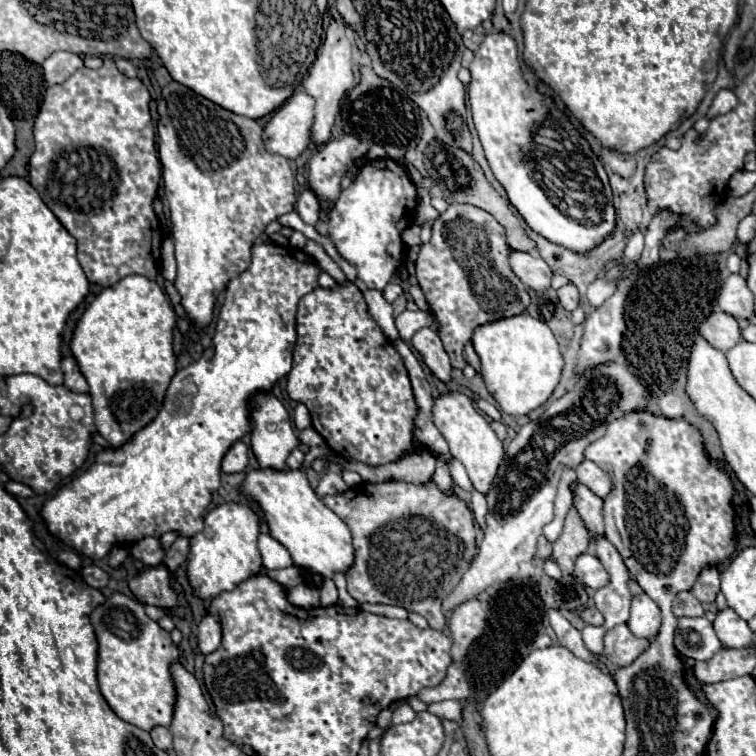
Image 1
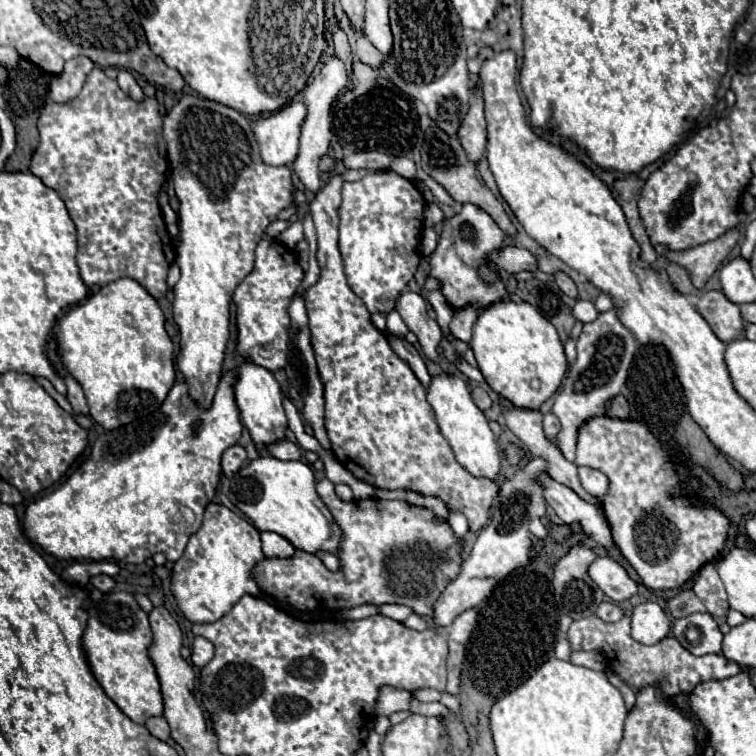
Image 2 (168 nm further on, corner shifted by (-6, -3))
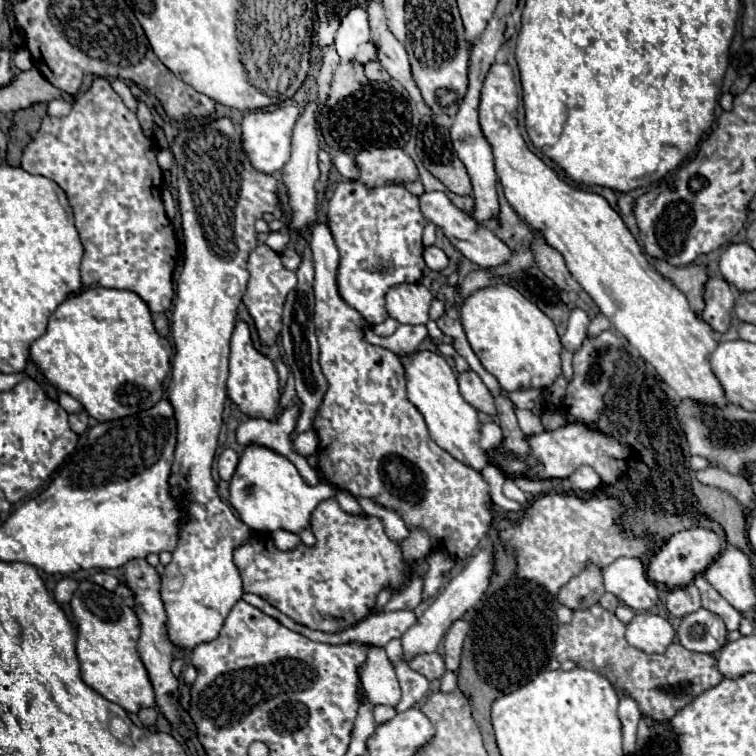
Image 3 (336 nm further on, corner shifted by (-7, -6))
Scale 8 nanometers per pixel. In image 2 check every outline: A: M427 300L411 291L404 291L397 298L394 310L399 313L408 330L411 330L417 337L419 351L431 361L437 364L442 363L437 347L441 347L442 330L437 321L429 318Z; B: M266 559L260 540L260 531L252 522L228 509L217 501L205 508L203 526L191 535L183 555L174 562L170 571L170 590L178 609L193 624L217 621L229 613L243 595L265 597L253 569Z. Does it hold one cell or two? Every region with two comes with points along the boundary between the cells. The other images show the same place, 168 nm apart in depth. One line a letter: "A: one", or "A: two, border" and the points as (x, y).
A: one
B: one

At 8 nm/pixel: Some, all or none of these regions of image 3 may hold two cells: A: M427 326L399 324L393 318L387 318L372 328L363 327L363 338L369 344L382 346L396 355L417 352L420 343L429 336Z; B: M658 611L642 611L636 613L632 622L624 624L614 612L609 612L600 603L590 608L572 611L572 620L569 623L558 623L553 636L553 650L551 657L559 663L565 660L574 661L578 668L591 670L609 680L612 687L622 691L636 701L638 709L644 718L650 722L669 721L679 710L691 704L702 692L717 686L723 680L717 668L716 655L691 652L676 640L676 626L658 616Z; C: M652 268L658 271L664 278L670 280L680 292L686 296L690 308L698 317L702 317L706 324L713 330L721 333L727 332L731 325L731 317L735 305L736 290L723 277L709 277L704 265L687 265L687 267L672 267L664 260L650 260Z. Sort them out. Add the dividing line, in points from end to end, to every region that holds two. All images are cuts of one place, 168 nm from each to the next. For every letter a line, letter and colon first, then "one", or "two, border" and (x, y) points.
A: two, border (399, 324), (390, 335), (386, 336), (377, 335), (371, 328)
B: two, border (625, 624), (625, 639), (634, 647), (647, 653), (662, 653), (675, 639)
C: two, border (708, 276), (703, 286), (704, 307), (702, 316)

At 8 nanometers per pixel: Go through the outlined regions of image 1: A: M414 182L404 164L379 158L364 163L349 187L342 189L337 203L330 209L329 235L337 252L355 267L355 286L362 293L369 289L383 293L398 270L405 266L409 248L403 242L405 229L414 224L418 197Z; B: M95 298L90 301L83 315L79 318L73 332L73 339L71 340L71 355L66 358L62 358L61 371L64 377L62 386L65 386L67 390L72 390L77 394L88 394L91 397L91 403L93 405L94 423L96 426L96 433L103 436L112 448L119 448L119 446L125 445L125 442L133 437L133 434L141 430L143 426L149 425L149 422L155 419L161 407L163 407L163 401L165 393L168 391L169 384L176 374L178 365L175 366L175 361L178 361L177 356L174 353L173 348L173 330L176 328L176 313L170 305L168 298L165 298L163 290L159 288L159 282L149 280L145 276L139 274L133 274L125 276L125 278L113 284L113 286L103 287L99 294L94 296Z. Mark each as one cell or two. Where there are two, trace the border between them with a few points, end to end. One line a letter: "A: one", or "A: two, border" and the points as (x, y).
A: one
B: two, border (71, 354), (88, 386), (88, 393)

